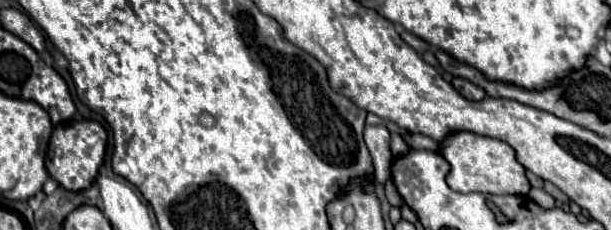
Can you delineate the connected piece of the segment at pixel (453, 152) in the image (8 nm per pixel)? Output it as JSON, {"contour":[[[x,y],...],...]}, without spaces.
{"contour":[[[453,131],[439,143],[437,151],[449,165],[447,185],[461,193],[493,193],[493,195],[527,195],[529,181],[523,165],[515,159],[515,151],[497,139],[481,137],[471,131]]]}

